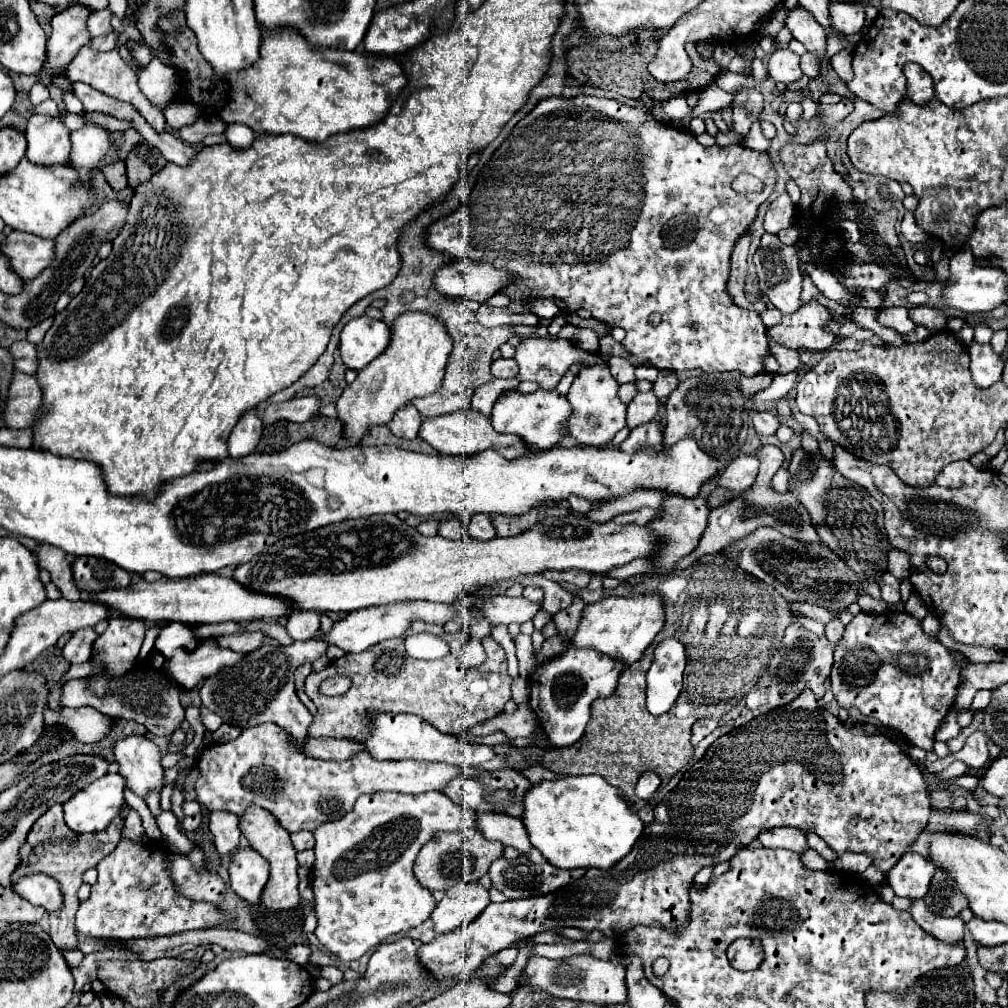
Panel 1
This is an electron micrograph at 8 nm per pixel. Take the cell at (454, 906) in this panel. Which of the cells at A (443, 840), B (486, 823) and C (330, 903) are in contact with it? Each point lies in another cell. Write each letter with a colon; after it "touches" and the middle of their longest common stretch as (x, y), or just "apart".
A: touches (460, 882)
B: apart
C: touches (432, 910)

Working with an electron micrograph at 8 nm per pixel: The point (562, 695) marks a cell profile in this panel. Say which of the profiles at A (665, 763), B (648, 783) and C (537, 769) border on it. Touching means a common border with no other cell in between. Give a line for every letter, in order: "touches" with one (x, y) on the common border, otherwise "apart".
A: touches (590, 714)
B: apart
C: apart

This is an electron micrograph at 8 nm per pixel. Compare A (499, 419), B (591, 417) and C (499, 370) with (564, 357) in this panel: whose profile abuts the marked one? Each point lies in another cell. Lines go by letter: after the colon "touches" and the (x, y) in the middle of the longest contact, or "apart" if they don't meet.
A: touches (546, 391)
B: touches (592, 365)
C: touches (517, 367)

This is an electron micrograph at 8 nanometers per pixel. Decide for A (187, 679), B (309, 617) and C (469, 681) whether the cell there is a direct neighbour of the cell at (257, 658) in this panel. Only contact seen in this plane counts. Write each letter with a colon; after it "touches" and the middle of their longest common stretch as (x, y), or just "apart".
A: touches (223, 670)
B: touches (305, 640)
C: touches (309, 726)

